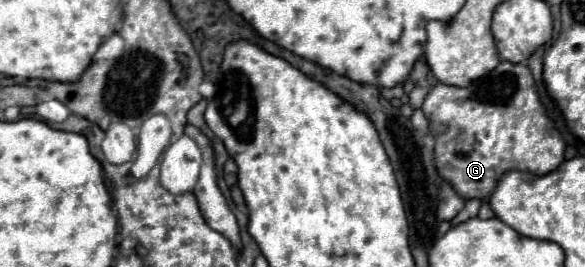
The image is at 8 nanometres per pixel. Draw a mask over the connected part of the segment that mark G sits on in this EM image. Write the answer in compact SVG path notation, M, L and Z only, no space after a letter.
M501 61L487 77L471 83L469 87L451 87L437 83L425 103L423 113L429 119L429 133L435 137L435 167L441 179L451 185L463 199L485 199L495 191L497 181L511 169L547 175L555 171L563 161L565 143L553 121L545 115L545 107L535 91L533 75L523 63Z

